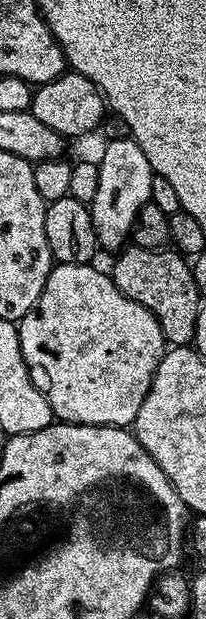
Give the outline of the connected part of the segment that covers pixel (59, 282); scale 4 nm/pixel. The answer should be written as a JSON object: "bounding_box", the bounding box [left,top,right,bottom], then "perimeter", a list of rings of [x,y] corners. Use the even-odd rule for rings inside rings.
{"bounding_box":[17,263,168,427],"perimeter":[[[68,263],[67,265],[55,264],[44,283],[44,291],[40,291],[40,299],[36,299],[32,311],[28,311],[28,315],[24,315],[22,320],[17,322],[18,338],[20,339],[20,347],[27,365],[30,366],[35,374],[42,373],[43,379],[46,380],[44,392],[48,403],[52,407],[54,416],[59,422],[68,425],[117,425],[119,427],[130,427],[133,426],[136,415],[140,411],[140,403],[144,403],[144,395],[148,395],[156,367],[166,353],[168,346],[164,335],[160,331],[160,323],[156,323],[152,311],[140,307],[140,303],[125,297],[116,287],[113,276],[109,272],[101,273],[96,266],[97,264],[94,263],[89,265],[77,265],[76,263]]]}

